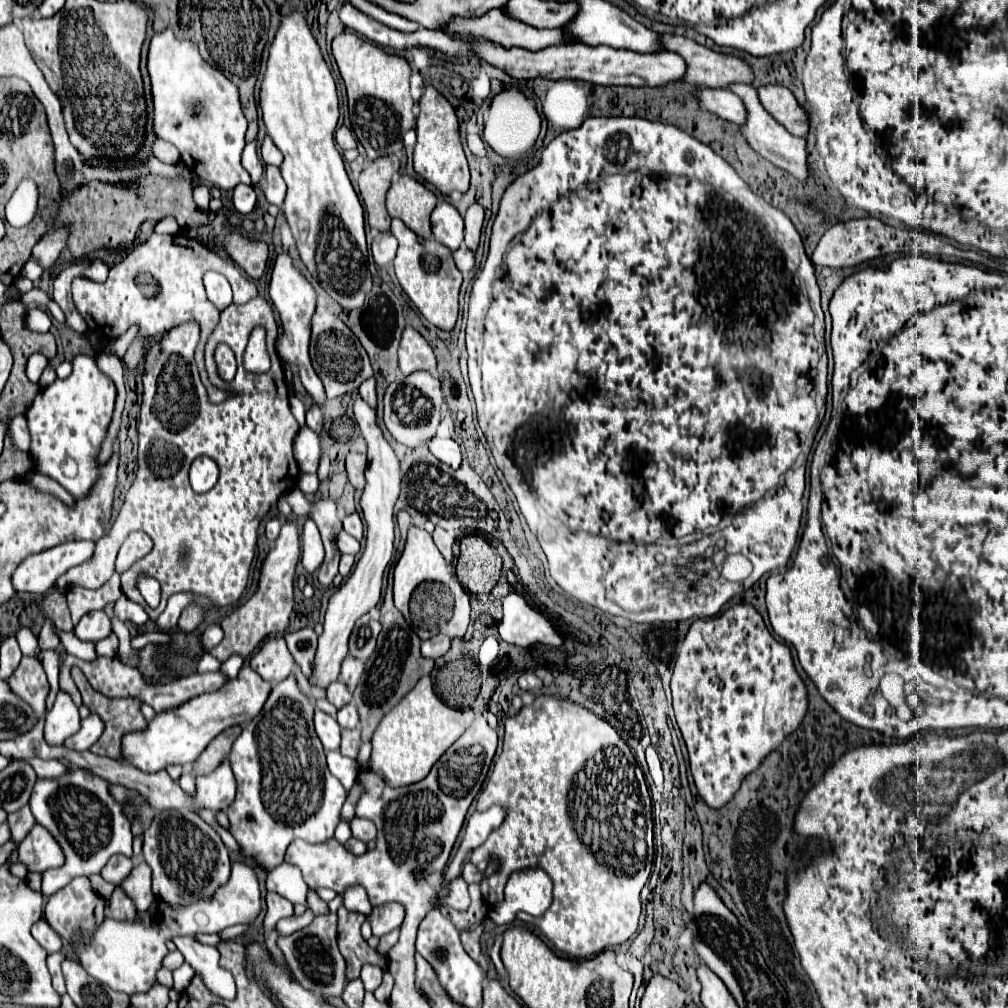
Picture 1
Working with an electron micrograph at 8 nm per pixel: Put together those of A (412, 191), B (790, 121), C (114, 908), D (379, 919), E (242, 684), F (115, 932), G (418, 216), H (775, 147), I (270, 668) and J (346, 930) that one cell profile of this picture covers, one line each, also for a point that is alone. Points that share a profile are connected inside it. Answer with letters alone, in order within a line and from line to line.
A G
B
C
D
E
F
H
I
J

